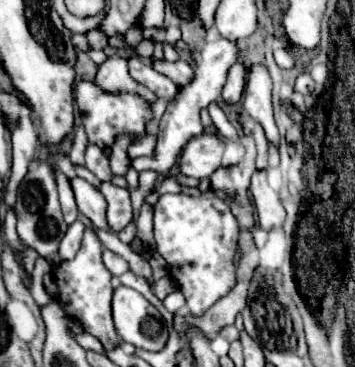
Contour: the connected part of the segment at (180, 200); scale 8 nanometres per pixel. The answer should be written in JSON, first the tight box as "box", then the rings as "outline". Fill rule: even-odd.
{"box":[153,193,238,317],"outline":[[[166,193],[153,206],[153,232],[156,239],[156,251],[166,259],[172,279],[178,283],[186,299],[186,307],[194,317],[200,317],[212,307],[220,297],[224,297],[236,283],[234,279],[234,255],[238,243],[238,223],[224,199],[218,195],[184,195],[183,193]]]}

